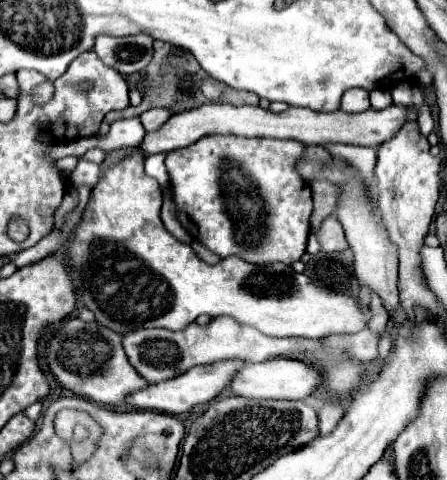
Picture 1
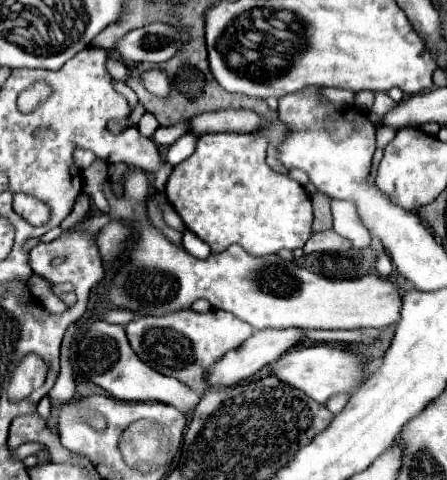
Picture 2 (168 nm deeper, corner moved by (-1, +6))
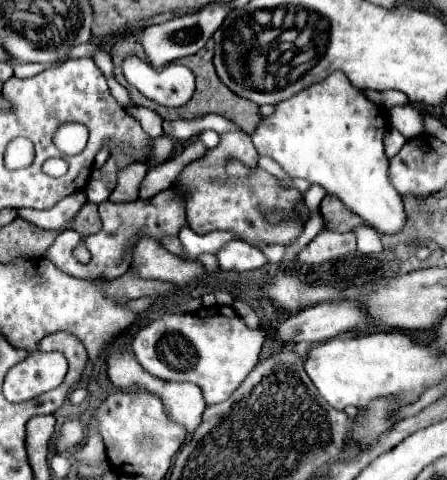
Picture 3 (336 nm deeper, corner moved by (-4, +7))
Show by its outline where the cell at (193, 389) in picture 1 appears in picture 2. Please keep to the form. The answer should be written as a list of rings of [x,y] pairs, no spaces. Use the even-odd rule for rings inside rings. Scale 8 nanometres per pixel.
[[[263,329],[255,331],[241,347],[229,351],[225,357],[221,357],[209,371],[209,381],[213,387],[229,387],[235,385],[251,375],[255,375],[265,365],[277,361],[281,355],[285,355],[289,349],[297,347],[305,339],[305,329]]]

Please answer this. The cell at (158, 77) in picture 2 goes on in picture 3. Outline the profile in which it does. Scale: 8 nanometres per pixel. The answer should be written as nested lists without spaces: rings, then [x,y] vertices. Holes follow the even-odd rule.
[[[132,56],[124,60],[122,68],[128,84],[160,106],[182,106],[192,98],[194,74],[186,66],[168,64],[162,68],[152,68],[150,64]]]

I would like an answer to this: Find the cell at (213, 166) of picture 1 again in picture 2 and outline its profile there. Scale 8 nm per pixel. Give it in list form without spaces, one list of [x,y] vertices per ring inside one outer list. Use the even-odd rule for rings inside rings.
[[[207,133],[205,137],[199,137],[195,153],[173,169],[165,187],[165,195],[185,221],[185,227],[193,231],[201,241],[211,245],[213,253],[221,253],[229,245],[237,243],[253,257],[265,257],[277,253],[279,249],[293,251],[297,247],[303,247],[311,237],[313,209],[309,195],[297,181],[289,179],[285,173],[273,171],[265,163],[265,151],[267,139],[263,135]]]

